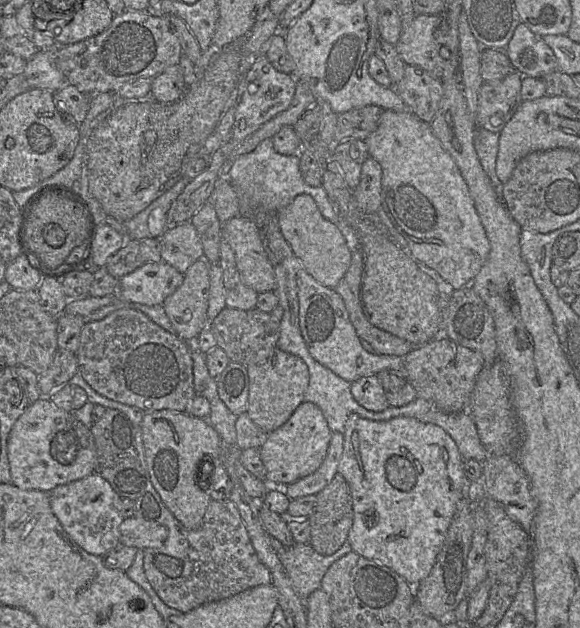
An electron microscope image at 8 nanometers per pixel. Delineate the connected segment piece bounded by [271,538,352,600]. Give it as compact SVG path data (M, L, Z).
M272 538L272 546L284 566L296 594L305 600L313 591L321 588L321 581L328 568L336 560L352 551L346 541L332 555L321 555L308 544L286 546Z

